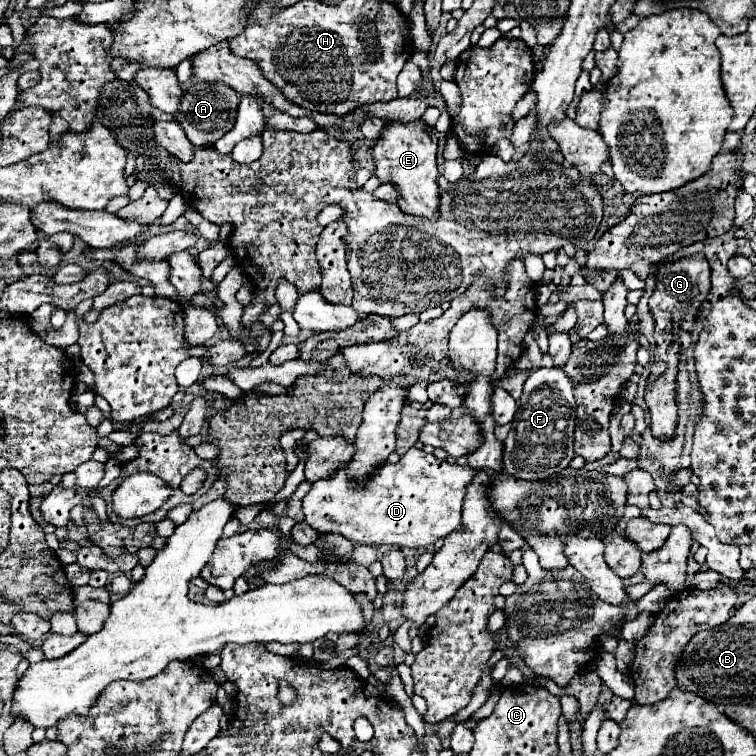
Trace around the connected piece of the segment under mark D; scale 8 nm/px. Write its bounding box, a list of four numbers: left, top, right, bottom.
[302,448,476,548]

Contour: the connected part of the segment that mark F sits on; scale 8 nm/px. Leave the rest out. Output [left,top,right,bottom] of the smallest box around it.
[504,368,576,480]

